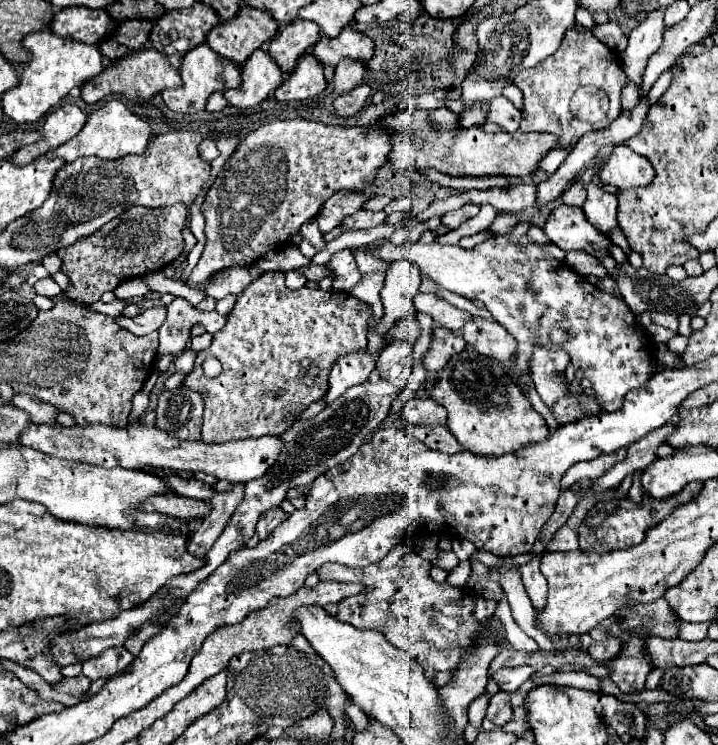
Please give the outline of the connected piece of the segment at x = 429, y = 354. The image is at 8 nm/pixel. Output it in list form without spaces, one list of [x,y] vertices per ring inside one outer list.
[[[435,328],[433,330],[433,338],[431,338],[431,346],[423,356],[423,368],[431,374],[437,374],[453,354],[459,354],[465,348],[463,338],[447,328]]]

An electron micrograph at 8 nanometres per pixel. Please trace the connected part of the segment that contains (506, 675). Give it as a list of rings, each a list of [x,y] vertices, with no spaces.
[[[521,666],[521,668],[513,668],[513,670],[503,670],[499,674],[495,674],[495,682],[499,684],[499,688],[503,692],[515,692],[525,680],[529,680],[535,674],[535,668],[529,666]]]

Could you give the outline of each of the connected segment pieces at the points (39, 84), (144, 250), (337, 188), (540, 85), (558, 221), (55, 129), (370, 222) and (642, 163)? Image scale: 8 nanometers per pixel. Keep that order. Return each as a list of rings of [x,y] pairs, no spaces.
[[[49,30],[27,34],[21,46],[29,52],[29,60],[21,66],[19,84],[1,96],[3,112],[19,124],[37,122],[45,112],[49,112],[49,108],[53,108],[63,96],[67,96],[71,88],[81,86],[85,80],[97,76],[103,70],[103,56],[97,46],[83,46],[83,42],[61,38]]]
[[[175,204],[165,210],[149,210],[143,206],[127,208],[123,214],[119,214],[115,220],[111,220],[107,226],[101,226],[91,236],[85,236],[83,240],[77,240],[71,248],[61,248],[57,254],[63,260],[63,272],[71,278],[73,286],[67,290],[67,298],[79,300],[81,304],[93,304],[101,298],[103,292],[111,292],[127,278],[143,276],[147,272],[163,270],[169,266],[181,252],[183,252],[183,228],[187,222],[187,206]]]
[[[295,118],[271,122],[259,126],[255,132],[247,134],[237,146],[231,160],[215,178],[213,186],[207,190],[207,196],[201,204],[205,216],[205,250],[199,258],[199,264],[191,272],[187,286],[197,290],[205,284],[217,270],[231,266],[253,264],[261,254],[275,250],[289,242],[307,220],[315,218],[323,204],[335,192],[365,192],[369,190],[377,170],[387,162],[387,152],[391,142],[387,132],[381,128],[343,128],[343,126],[325,126],[319,122]]]
[[[575,26],[571,32],[567,32],[567,36],[563,36],[559,50],[555,54],[551,54],[547,60],[543,60],[543,64],[521,70],[515,76],[513,82],[523,92],[523,100],[525,100],[521,130],[555,134],[557,136],[555,148],[573,148],[583,134],[599,130],[599,124],[601,124],[601,122],[587,124],[587,122],[579,122],[577,118],[573,118],[573,114],[569,112],[569,100],[571,100],[573,92],[579,86],[595,86],[595,88],[601,88],[607,92],[611,104],[619,106],[619,94],[611,94],[611,88],[619,86],[619,84],[623,86],[623,80],[619,82],[611,74],[625,74],[621,68],[621,60],[615,56],[615,52],[611,48],[607,48],[603,42],[599,42],[587,28]]]
[[[561,204],[549,214],[543,232],[561,250],[585,250],[599,260],[609,254],[611,240],[585,220],[581,208]]]
[[[63,104],[61,108],[51,112],[49,118],[45,120],[45,126],[41,130],[43,138],[35,144],[19,148],[13,154],[13,162],[27,164],[27,162],[35,160],[37,156],[47,154],[49,150],[59,148],[61,144],[65,144],[67,140],[77,136],[85,124],[87,124],[87,114],[79,106]]]
[[[357,210],[353,216],[347,216],[343,220],[345,228],[375,228],[377,224],[383,224],[387,220],[387,214],[381,212],[369,212],[369,210]]]
[[[627,144],[615,146],[609,160],[601,166],[599,178],[603,184],[613,184],[619,190],[631,186],[647,186],[653,180],[655,172],[651,162],[635,154]]]

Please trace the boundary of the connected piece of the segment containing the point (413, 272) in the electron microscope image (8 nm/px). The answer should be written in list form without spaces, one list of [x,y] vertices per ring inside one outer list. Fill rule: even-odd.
[[[399,260],[399,264],[391,264],[389,268],[389,274],[385,276],[385,286],[381,290],[381,300],[383,300],[383,308],[385,308],[385,314],[383,318],[377,322],[375,326],[375,334],[381,336],[383,340],[387,340],[391,336],[391,330],[393,326],[403,320],[405,316],[409,314],[415,314],[415,306],[413,306],[413,294],[419,290],[419,284],[421,284],[421,272],[419,268],[415,268],[411,264],[411,260]]]

